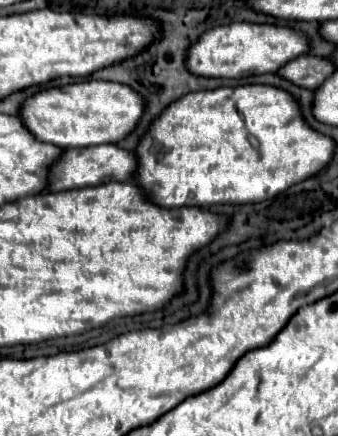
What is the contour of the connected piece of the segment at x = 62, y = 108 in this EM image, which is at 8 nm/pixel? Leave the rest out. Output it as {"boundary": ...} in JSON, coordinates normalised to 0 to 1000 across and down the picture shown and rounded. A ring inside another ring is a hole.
{"boundary":[[[251,183],[115,211],[74,234],[62,271],[121,326],[145,326],[180,339],[246,339],[358,326],[405,294],[429,248],[435,229],[376,193]]]}

